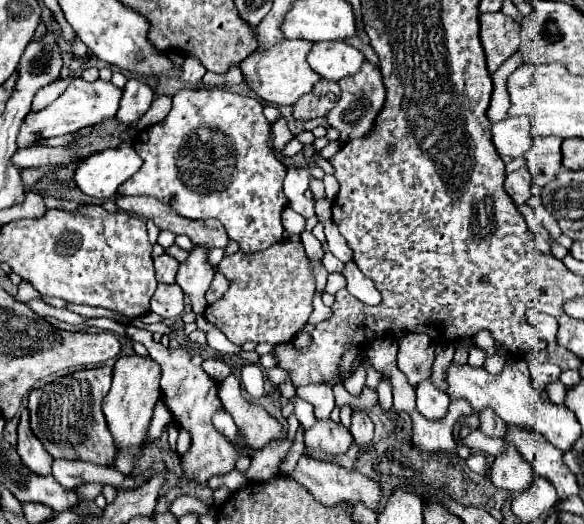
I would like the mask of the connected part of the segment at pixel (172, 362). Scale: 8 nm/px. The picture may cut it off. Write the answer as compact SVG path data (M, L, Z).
M127 326L127 336L135 342L141 342L149 350L149 356L161 366L163 400L169 406L169 410L173 412L175 422L179 422L181 428L191 432L191 448L181 458L185 476L195 482L205 484L215 474L227 474L227 472L235 470L237 458L249 456L251 448L243 442L241 430L237 430L237 442L227 440L219 430L215 430L211 418L215 416L215 412L223 410L215 380L209 378L203 368L197 368L191 364L191 354L187 350L171 350L171 348L165 348L163 344L155 344L149 330L139 330L133 326Z

